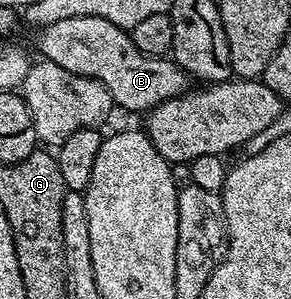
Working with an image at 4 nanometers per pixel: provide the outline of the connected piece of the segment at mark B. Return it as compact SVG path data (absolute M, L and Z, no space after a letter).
M66 17L39 28L40 51L47 62L62 65L75 75L90 77L110 93L113 104L124 111L147 113L162 101L173 99L189 90L190 79L171 58L147 55L134 45L125 28L102 17Z

